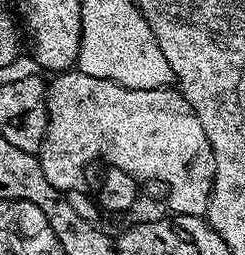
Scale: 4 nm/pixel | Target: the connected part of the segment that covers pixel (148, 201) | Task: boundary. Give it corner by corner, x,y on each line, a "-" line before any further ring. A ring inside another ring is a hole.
68,70
66,72
58,73
47,85
47,109
49,110
49,122
47,123
47,133
43,139
43,146
39,149
37,155
39,158
39,165
43,171
43,177
49,178
50,184
56,188
62,196
64,196
70,204
73,206
73,210
77,210
77,214
81,214
83,220
88,220
91,224
96,226
102,226
107,230
126,230
136,224
147,224
151,220
164,219
168,214
172,216
202,216
206,217
207,207
211,201
211,193
215,191
215,159
213,158
213,150
211,149
211,143
209,138
205,138
205,130
201,130
201,122
197,118
197,114
189,106
189,102
184,96
178,92
174,87
168,86
166,88
154,88
153,90
133,90
132,88
126,88
121,86
117,82
112,80
106,80
105,78
95,78
84,72
78,70

